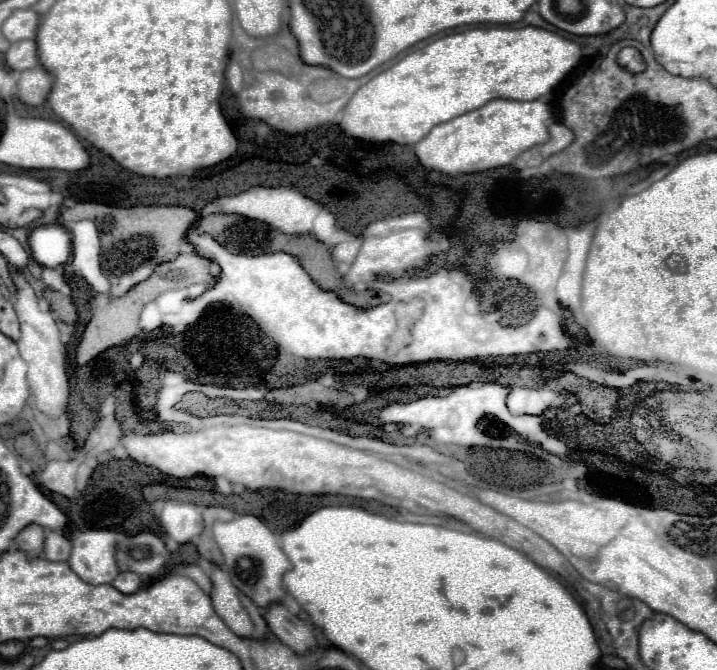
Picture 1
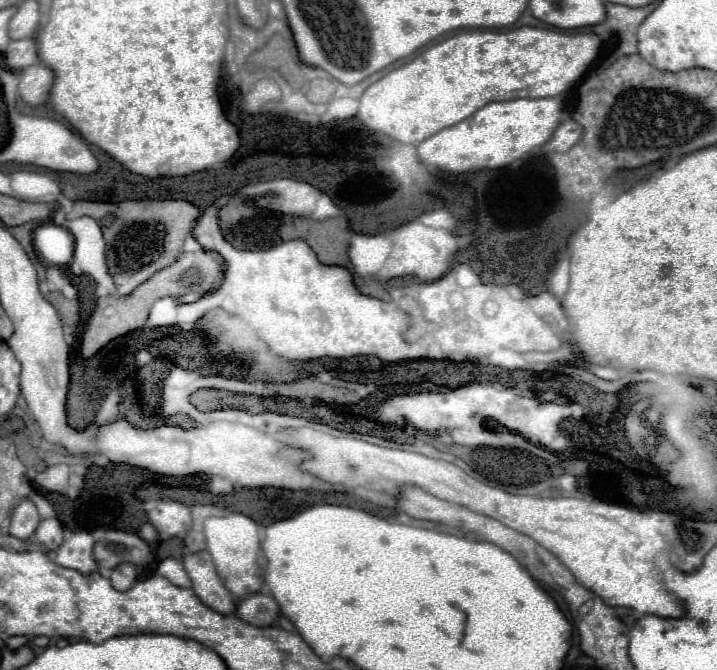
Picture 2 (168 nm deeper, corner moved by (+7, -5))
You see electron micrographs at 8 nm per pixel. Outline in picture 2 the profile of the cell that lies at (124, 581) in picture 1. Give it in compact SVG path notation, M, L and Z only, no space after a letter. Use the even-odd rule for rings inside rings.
M121 564L109 574L109 580L111 580L113 588L117 588L121 592L129 590L137 580L137 568L133 564Z

